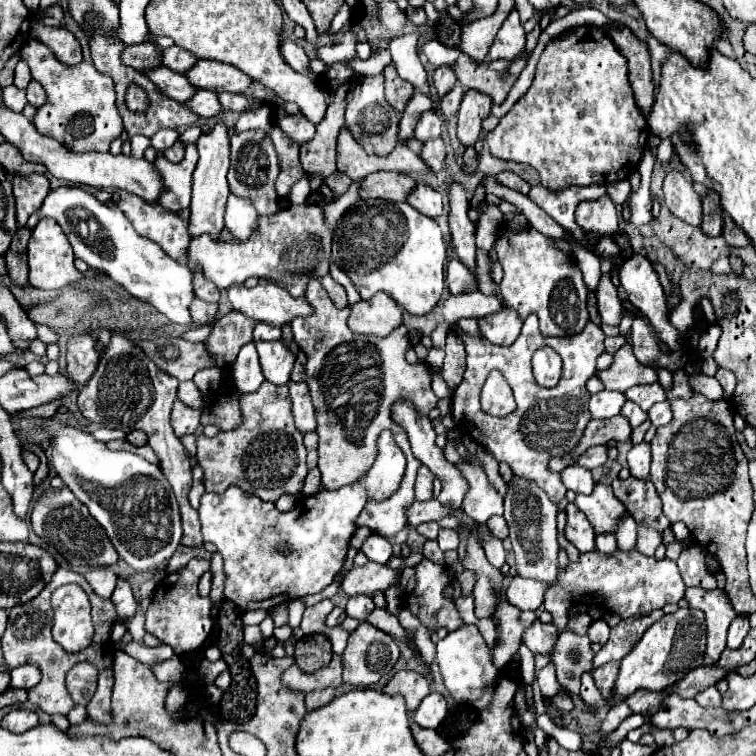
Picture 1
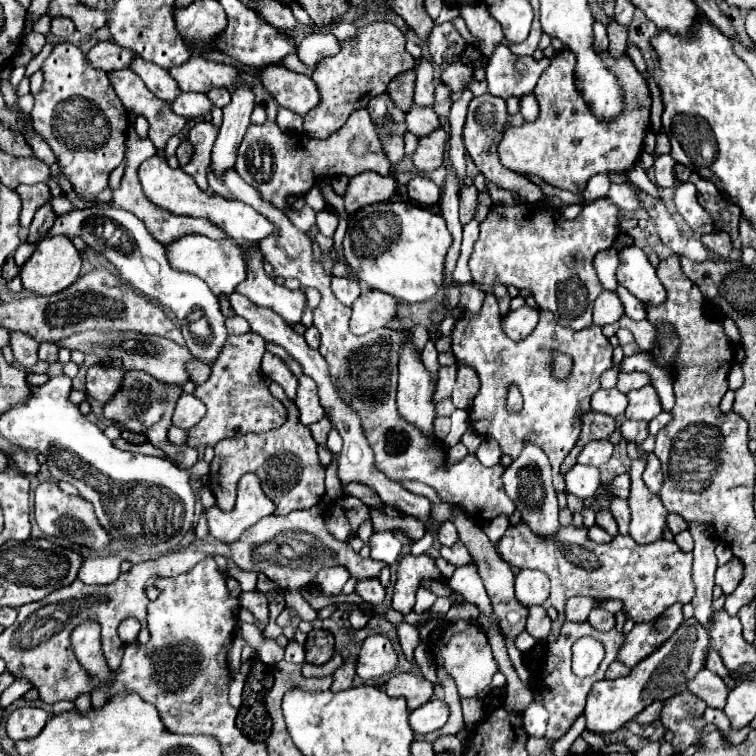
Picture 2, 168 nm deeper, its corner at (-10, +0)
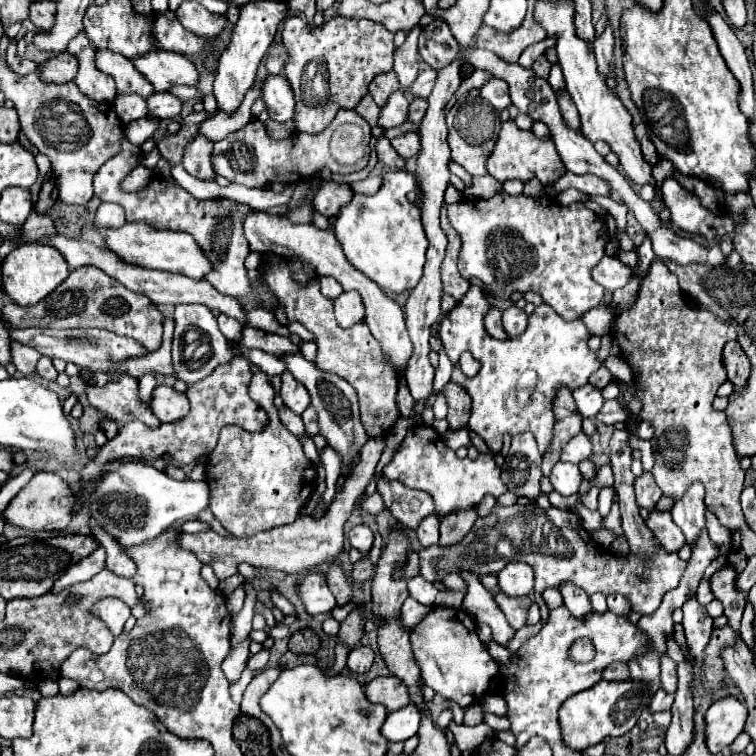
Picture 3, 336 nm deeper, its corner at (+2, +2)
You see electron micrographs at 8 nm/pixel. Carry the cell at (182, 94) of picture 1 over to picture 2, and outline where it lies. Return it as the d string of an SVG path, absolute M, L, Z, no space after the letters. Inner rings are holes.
M138 56L138 60L134 60L134 62L130 64L130 70L134 70L134 72L144 80L144 84L146 84L152 92L156 92L156 96L160 96L162 100L172 102L172 100L176 100L178 94L182 92L180 86L176 84L176 80L172 80L172 76L170 76L168 70L160 68L158 64L146 62L146 60L142 60L140 56Z

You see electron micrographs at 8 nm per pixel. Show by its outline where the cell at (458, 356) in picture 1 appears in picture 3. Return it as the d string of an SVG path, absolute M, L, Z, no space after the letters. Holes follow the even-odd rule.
M448 382L446 388L446 398L448 398L448 424L450 430L460 430L466 428L468 418L470 418L470 398L462 386L456 386L454 382Z

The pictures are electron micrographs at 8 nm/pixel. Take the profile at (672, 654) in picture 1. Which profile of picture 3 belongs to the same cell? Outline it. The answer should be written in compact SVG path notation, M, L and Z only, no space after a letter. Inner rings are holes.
M598 682L592 690L584 690L568 698L558 712L562 740L570 750L584 752L582 748L594 746L608 736L622 736L638 724L642 710L648 704L648 690L644 690L642 682Z

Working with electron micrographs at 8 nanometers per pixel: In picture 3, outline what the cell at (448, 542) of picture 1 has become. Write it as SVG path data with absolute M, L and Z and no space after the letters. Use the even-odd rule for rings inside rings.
M430 514L428 518L424 518L420 522L420 526L416 528L416 536L422 546L438 544L438 524L440 524L440 520L434 514Z

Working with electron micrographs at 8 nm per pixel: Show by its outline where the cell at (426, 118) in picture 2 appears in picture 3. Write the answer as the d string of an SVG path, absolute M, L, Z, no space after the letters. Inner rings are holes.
M396 90L388 102L380 108L380 116L378 116L378 126L380 128L394 128L404 124L408 118L408 98L404 96L402 90Z

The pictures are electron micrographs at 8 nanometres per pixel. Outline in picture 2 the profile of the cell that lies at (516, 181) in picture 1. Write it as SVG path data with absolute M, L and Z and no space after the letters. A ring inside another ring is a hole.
M482 94L482 96L476 96L472 102L470 102L470 108L468 108L468 118L466 118L466 124L464 124L464 146L470 154L470 158L474 160L474 164L478 166L478 170L486 176L488 182L496 184L498 188L502 190L510 190L510 192L516 192L516 196L520 196L524 202L542 202L544 200L544 194L542 190L530 182L526 176L522 174L516 174L508 168L504 168L498 160L498 154L496 154L496 146L498 142L502 140L502 132L504 132L504 126L506 126L506 102L498 96L492 96L492 94Z

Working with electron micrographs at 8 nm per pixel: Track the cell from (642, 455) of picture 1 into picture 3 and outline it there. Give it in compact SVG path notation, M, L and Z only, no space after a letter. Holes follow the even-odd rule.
M644 472L640 478L636 478L634 488L636 488L638 506L642 506L646 510L652 510L656 506L656 502L660 500L660 496L662 496L662 490L654 482L654 476L648 474L648 472Z

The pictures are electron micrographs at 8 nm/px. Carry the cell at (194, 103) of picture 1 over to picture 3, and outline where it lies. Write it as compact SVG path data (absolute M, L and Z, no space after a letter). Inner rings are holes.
M154 92L152 96L148 96L146 106L148 106L148 114L162 120L172 120L182 110L182 102L166 92Z

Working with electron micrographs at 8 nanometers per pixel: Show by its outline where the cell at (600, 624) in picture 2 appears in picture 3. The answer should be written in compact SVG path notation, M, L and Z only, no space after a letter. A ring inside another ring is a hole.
M562 582L558 590L560 590L562 598L564 598L564 606L566 606L576 618L584 618L584 614L592 612L588 594L586 594L584 590L580 590L578 586L572 586L572 582Z

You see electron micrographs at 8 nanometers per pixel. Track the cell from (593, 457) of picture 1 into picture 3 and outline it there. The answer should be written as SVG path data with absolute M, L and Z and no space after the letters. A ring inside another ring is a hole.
M580 432L580 434L576 434L576 436L562 448L560 460L578 464L578 462L590 458L590 454L592 454L592 442L590 442L590 438L588 438L584 432Z

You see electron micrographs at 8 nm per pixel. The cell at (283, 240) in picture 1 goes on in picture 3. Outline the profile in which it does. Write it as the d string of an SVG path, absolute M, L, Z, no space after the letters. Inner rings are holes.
M126 222L122 228L116 228L116 230L110 228L104 234L104 246L108 250L116 252L128 264L176 272L176 274L184 274L184 276L196 278L196 280L202 280L204 274L208 274L208 270L210 270L208 258L204 256L204 252L200 248L196 248L196 242L190 234L158 230L146 222Z

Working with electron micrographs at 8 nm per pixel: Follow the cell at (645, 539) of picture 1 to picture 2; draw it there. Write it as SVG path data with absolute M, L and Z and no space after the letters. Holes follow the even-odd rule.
M638 444L636 448L640 456L632 460L632 466L630 466L630 478L632 478L632 490L630 490L632 496L628 498L628 504L632 510L630 536L638 544L652 544L662 540L668 510L664 508L660 496L652 494L646 488L642 480L642 472L646 466L646 452L642 450L642 444Z

